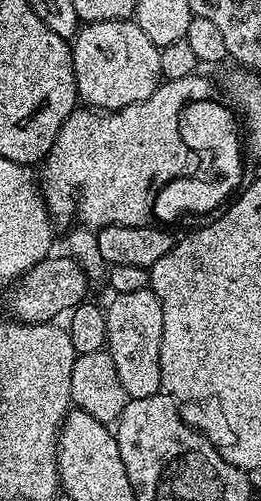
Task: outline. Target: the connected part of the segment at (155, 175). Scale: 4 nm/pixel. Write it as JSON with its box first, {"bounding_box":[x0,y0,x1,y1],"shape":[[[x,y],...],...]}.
{"bounding_box":[39,73,214,228],"shape":[[[196,73],[183,76],[183,80],[162,81],[147,100],[112,112],[92,108],[74,110],[63,128],[59,128],[55,144],[39,166],[41,196],[50,215],[58,223],[69,222],[78,202],[81,205],[80,221],[90,228],[146,225],[152,219],[149,217],[153,214],[153,206],[158,205],[153,190],[163,188],[165,178],[169,178],[169,174],[177,174],[177,170],[181,170],[181,162],[185,162],[185,146],[181,146],[181,138],[177,138],[177,110],[181,110],[181,102],[185,102],[185,98],[207,100],[214,97],[212,84],[201,77]]]}

